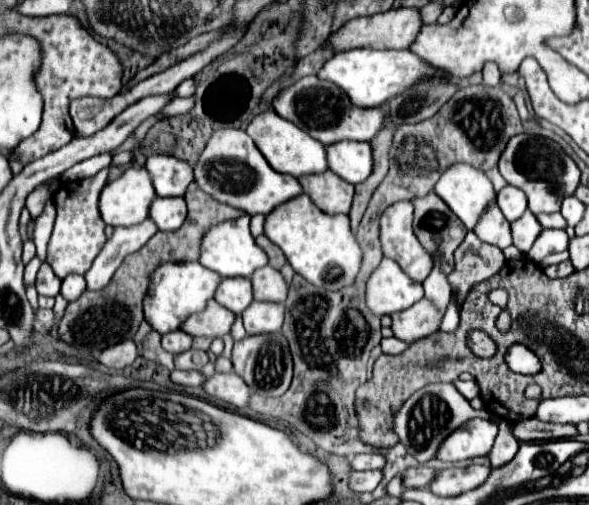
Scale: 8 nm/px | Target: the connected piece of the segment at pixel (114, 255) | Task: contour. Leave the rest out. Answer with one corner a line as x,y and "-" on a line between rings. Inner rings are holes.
145,219
135,227
115,227
113,235
107,239
101,253
95,257
91,269
85,273
85,281
89,289
103,289
113,273
119,269
123,259
135,251
139,251
153,235
157,233
157,225
151,219

